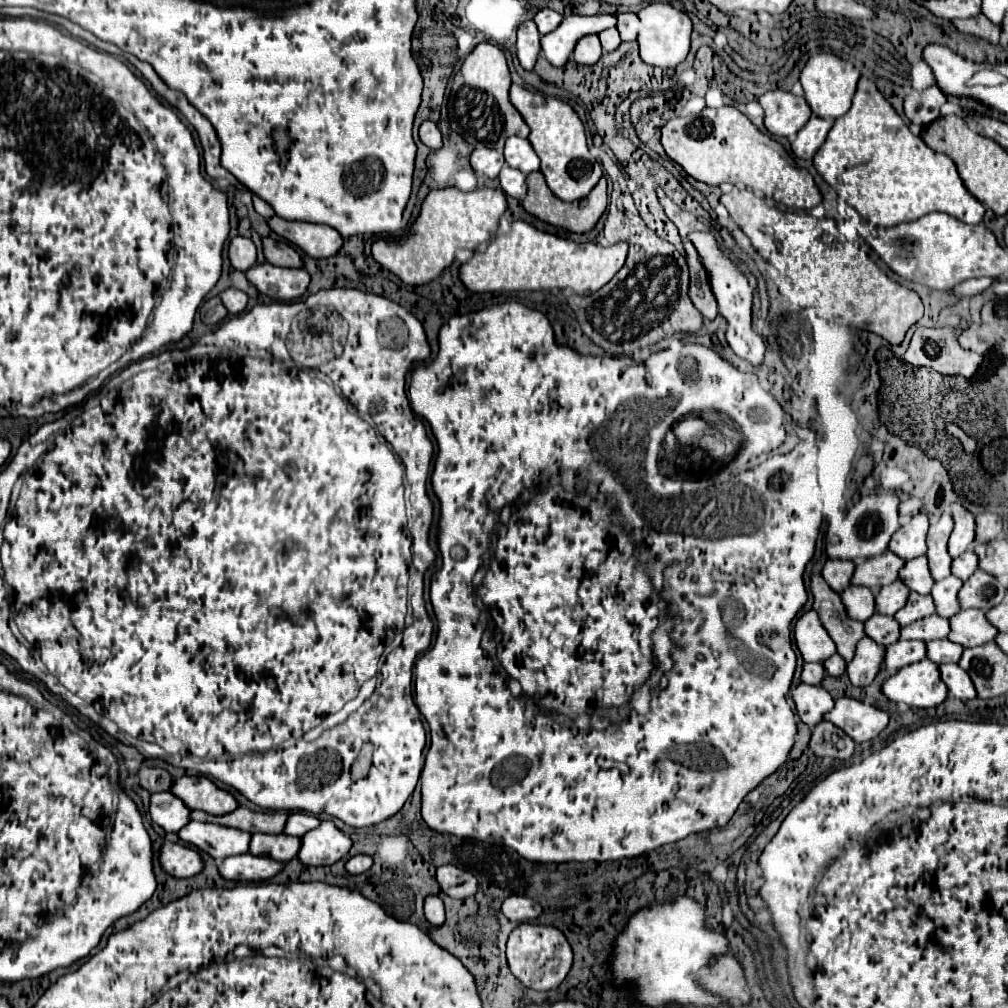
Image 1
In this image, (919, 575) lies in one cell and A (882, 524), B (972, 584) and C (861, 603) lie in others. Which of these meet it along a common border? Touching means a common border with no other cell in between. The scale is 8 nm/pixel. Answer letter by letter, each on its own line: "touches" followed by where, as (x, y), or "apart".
A: apart
B: apart
C: apart

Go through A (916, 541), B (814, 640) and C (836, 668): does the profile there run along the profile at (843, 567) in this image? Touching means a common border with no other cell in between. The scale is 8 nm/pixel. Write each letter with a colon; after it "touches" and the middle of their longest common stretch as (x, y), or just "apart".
A: apart
B: apart
C: apart

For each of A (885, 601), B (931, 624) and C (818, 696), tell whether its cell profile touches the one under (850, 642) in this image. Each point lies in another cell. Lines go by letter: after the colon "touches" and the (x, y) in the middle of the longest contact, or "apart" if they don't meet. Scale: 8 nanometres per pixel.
A: apart
B: apart
C: apart

